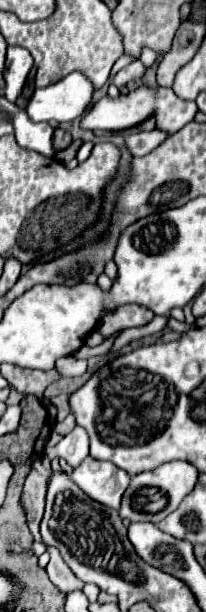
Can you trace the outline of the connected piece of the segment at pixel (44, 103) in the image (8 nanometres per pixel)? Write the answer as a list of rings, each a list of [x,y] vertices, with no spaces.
[[[71,73],[55,85],[35,89],[25,111],[33,123],[79,119],[93,103],[93,85],[87,77]]]

